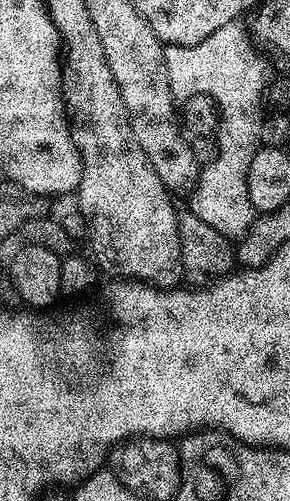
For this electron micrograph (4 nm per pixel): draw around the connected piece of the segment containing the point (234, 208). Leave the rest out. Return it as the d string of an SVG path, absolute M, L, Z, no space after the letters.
M241 21L224 24L224 28L216 28L208 40L200 40L195 46L172 46L167 45L166 67L171 80L176 80L177 85L191 90L194 96L207 94L212 96L218 104L219 120L216 145L218 155L214 162L201 167L200 173L189 191L190 206L189 213L195 214L204 220L211 228L224 235L229 240L237 240L246 235L246 229L254 222L256 211L252 200L248 200L248 168L252 164L252 156L260 149L260 120L264 117L264 95L268 85L266 78L266 62L258 55L254 47L255 39L251 31L242 27Z

